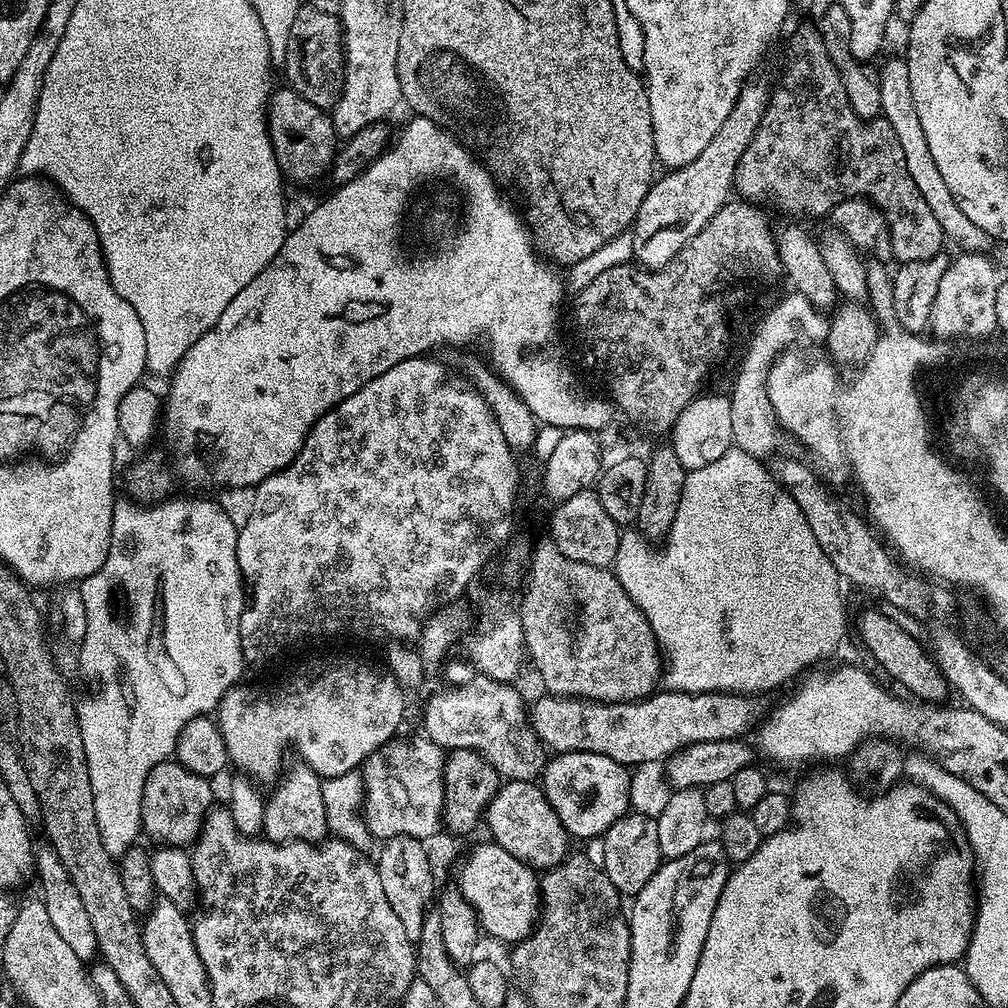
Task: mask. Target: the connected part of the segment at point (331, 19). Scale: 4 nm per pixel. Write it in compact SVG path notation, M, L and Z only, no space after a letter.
M301 7L300 13L290 27L289 45L286 49L286 64L283 73L288 76L287 83L306 102L314 102L314 106L331 110L344 88L344 30L340 26L339 15L327 12L324 8Z

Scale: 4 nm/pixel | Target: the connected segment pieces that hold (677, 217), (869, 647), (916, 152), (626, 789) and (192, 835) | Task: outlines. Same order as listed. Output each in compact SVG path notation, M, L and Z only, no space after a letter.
M745 84L738 94L738 102L734 102L734 110L730 110L730 118L710 138L710 146L694 162L665 171L665 176L653 183L630 229L632 255L645 269L664 268L718 214L722 205L729 203L728 191L731 193L734 188L736 164L764 121L769 97L769 85Z
M864 612L860 616L860 640L864 648L876 659L876 664L892 680L897 680L909 697L917 696L920 702L944 702L950 696L947 680L940 672L940 665L930 655L929 649L919 643L917 637L910 635L897 622L891 620L889 613Z
M903 55L888 60L879 65L881 76L881 113L883 119L890 122L898 143L902 145L902 154L906 157L906 170L910 170L910 178L914 178L915 185L925 195L926 203L931 213L938 220L941 230L949 241L953 240L960 250L965 253L987 253L990 237L986 230L974 226L962 210L958 210L958 202L954 202L954 194L946 190L946 182L942 178L938 165L930 154L930 146L926 142L926 134L922 131L922 122L918 119L918 106L914 106L914 90L910 90L910 70L907 59Z
M561 752L553 755L545 763L542 773L542 787L554 814L568 831L569 837L588 840L591 836L603 837L612 824L618 822L630 812L629 796L631 794L631 775L625 765L614 762L614 758L606 758L593 752Z
M175 758L163 760L146 778L142 794L142 828L164 846L188 846L200 835L204 818L212 811L213 781L192 773Z

